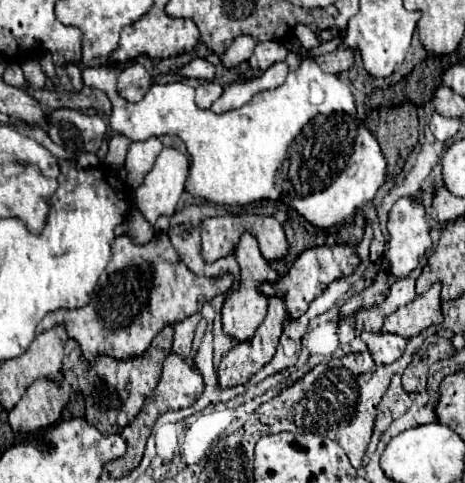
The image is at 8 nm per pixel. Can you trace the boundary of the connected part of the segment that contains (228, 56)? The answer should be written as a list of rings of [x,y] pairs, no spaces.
[[[239,35],[233,45],[225,51],[225,55],[221,57],[223,65],[225,67],[235,67],[243,61],[249,61],[249,57],[253,55],[253,49],[255,49],[257,41],[251,37],[251,35]]]

